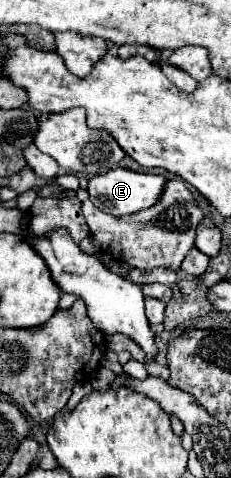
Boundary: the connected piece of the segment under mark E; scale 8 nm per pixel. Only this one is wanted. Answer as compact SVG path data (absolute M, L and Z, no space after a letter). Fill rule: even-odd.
M113 169L113 171L107 171L103 175L97 175L93 179L89 179L89 195L91 195L91 201L103 209L105 213L109 215L115 215L115 217L125 217L125 215L133 215L133 213L139 213L141 209L149 209L157 203L157 197L161 197L163 189L165 189L165 177L163 175L149 175L149 173L135 173L135 171L129 171L129 169Z

